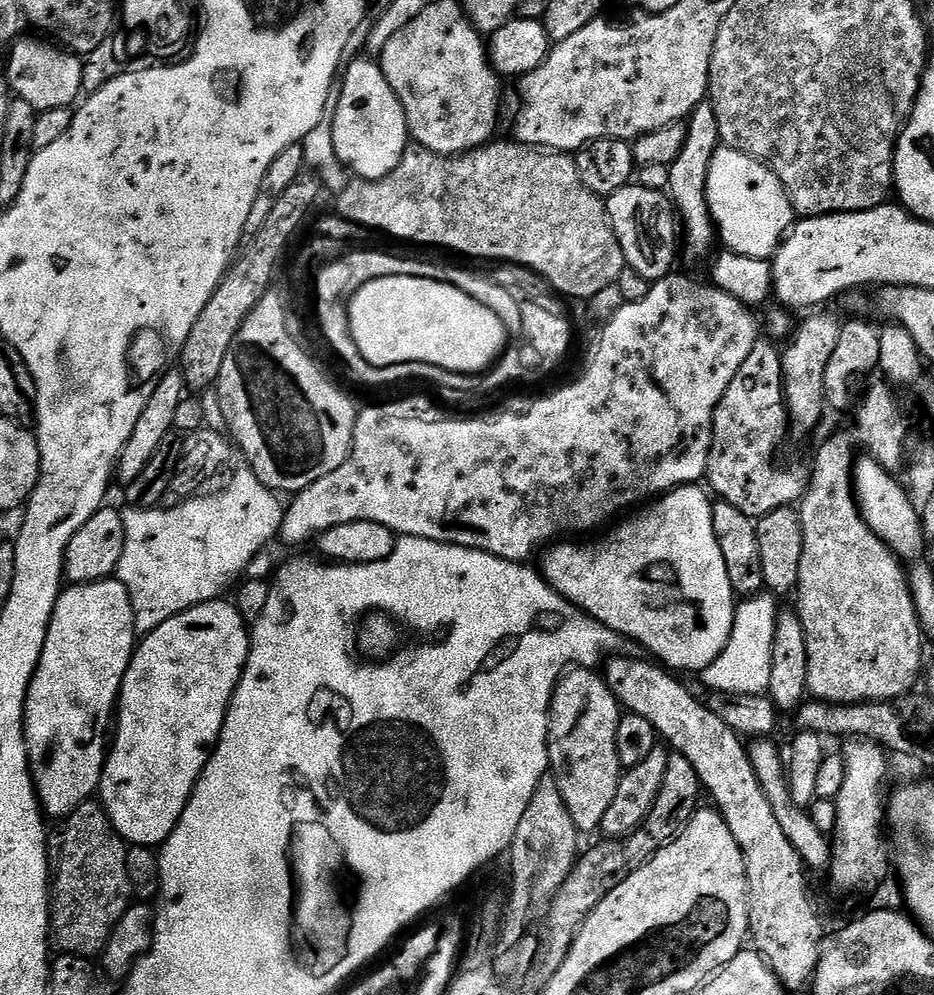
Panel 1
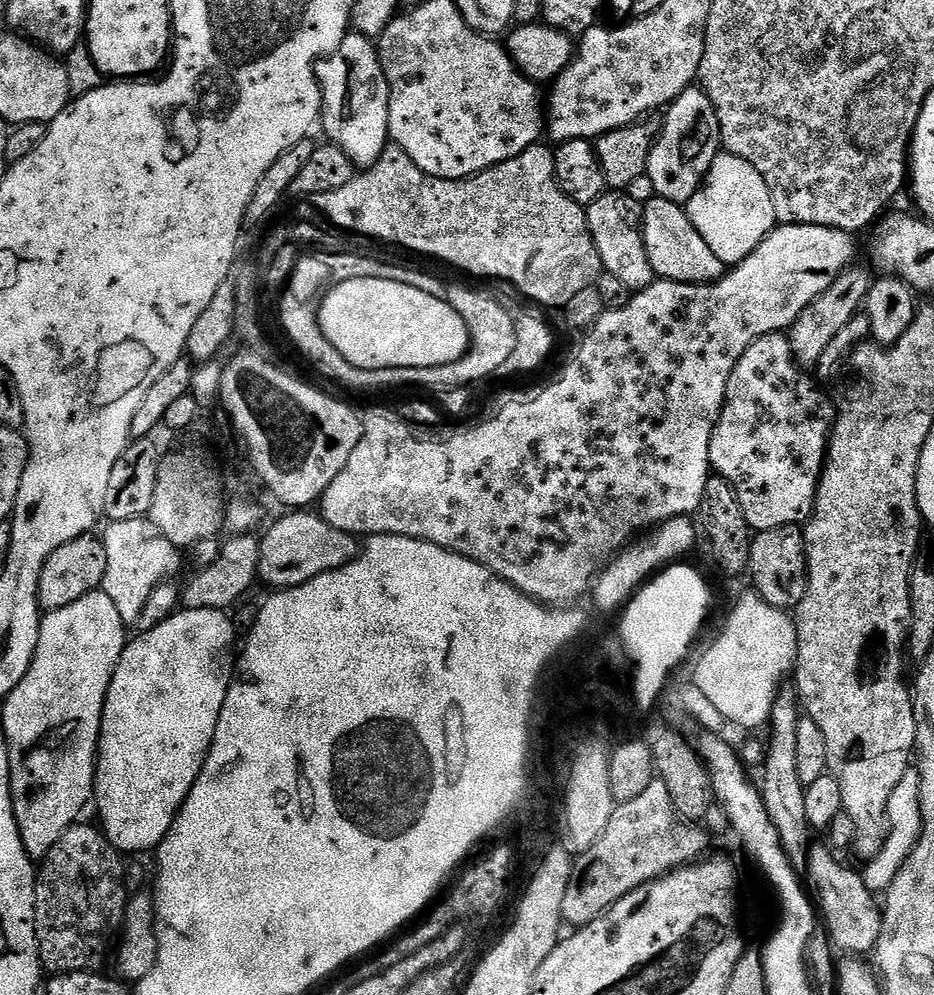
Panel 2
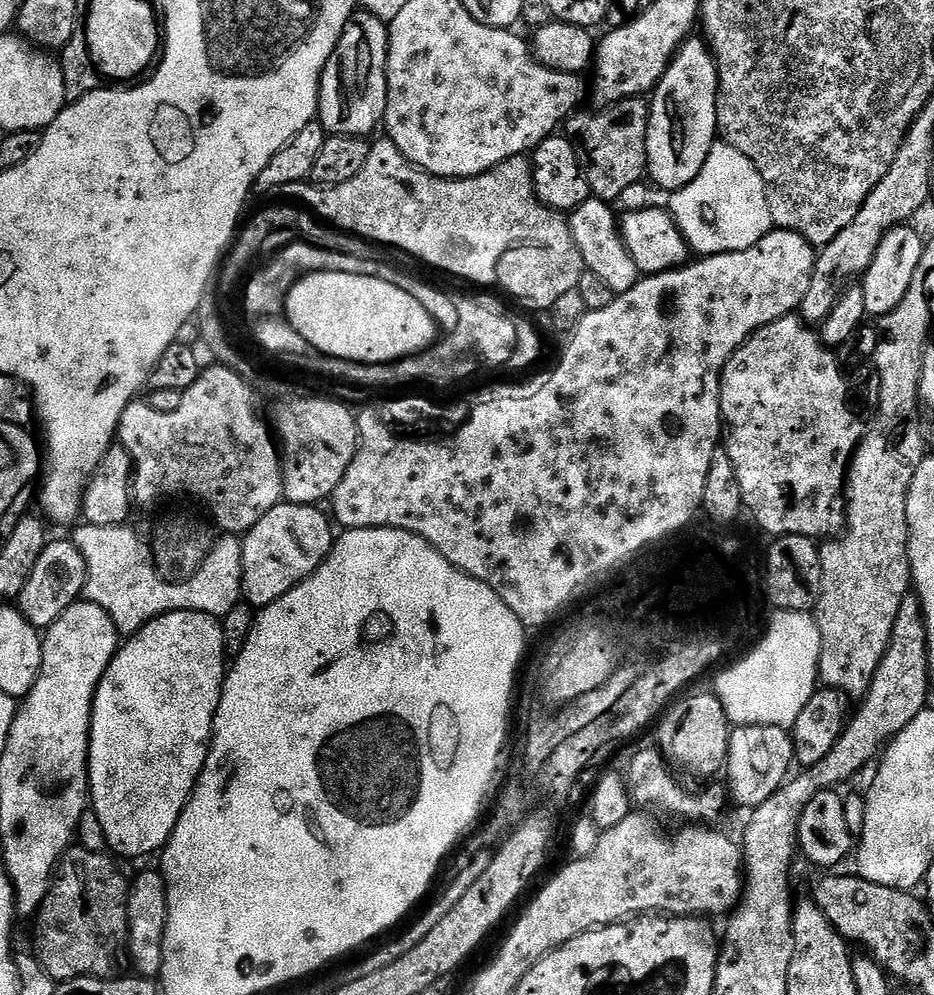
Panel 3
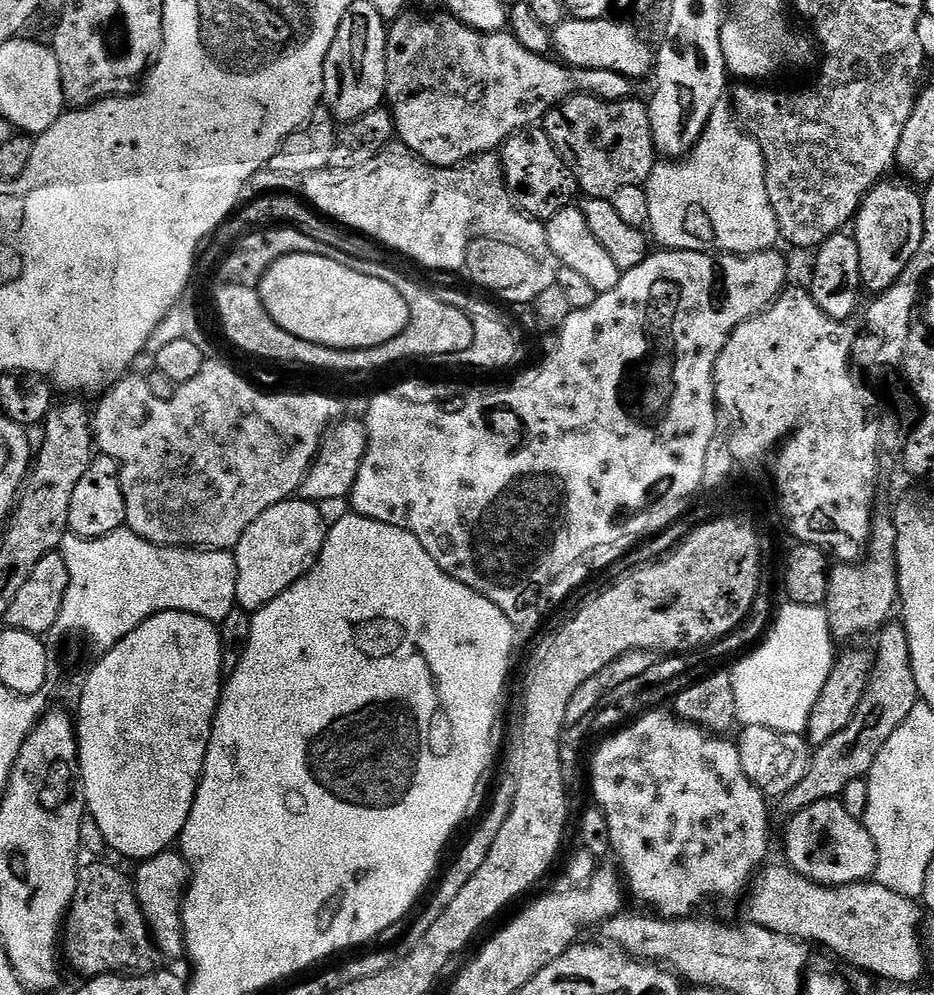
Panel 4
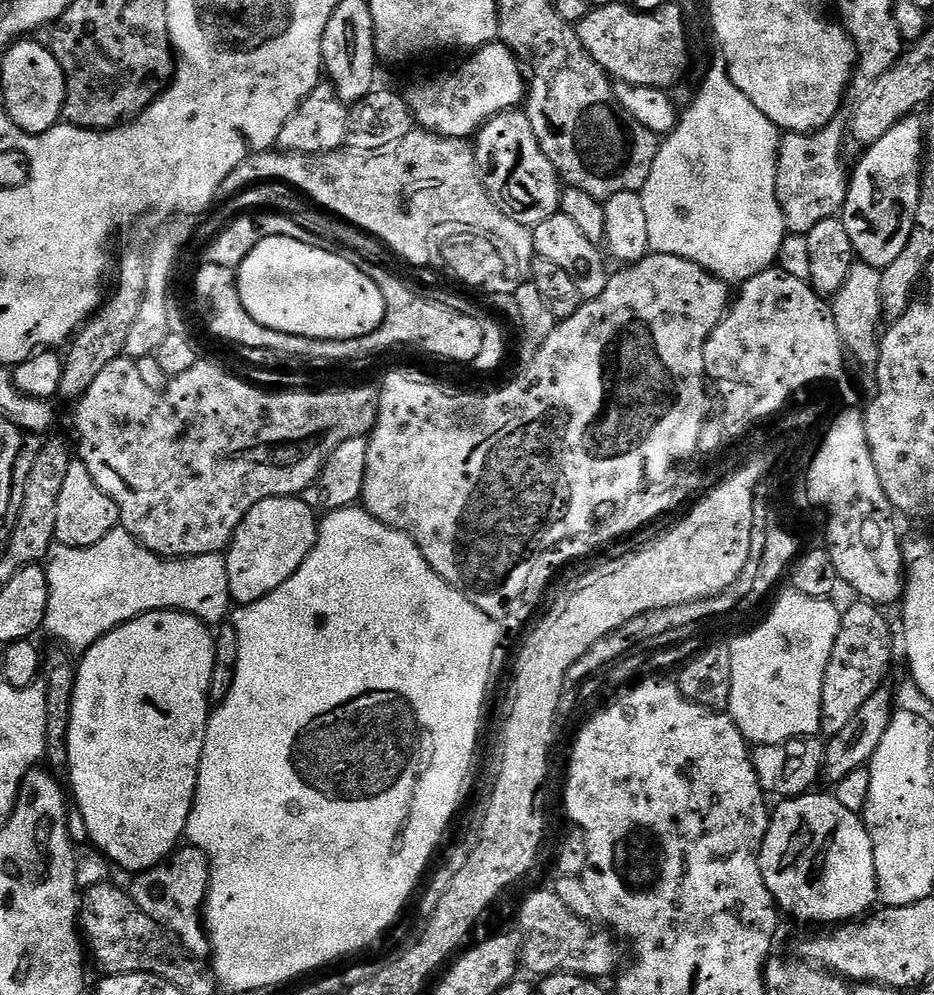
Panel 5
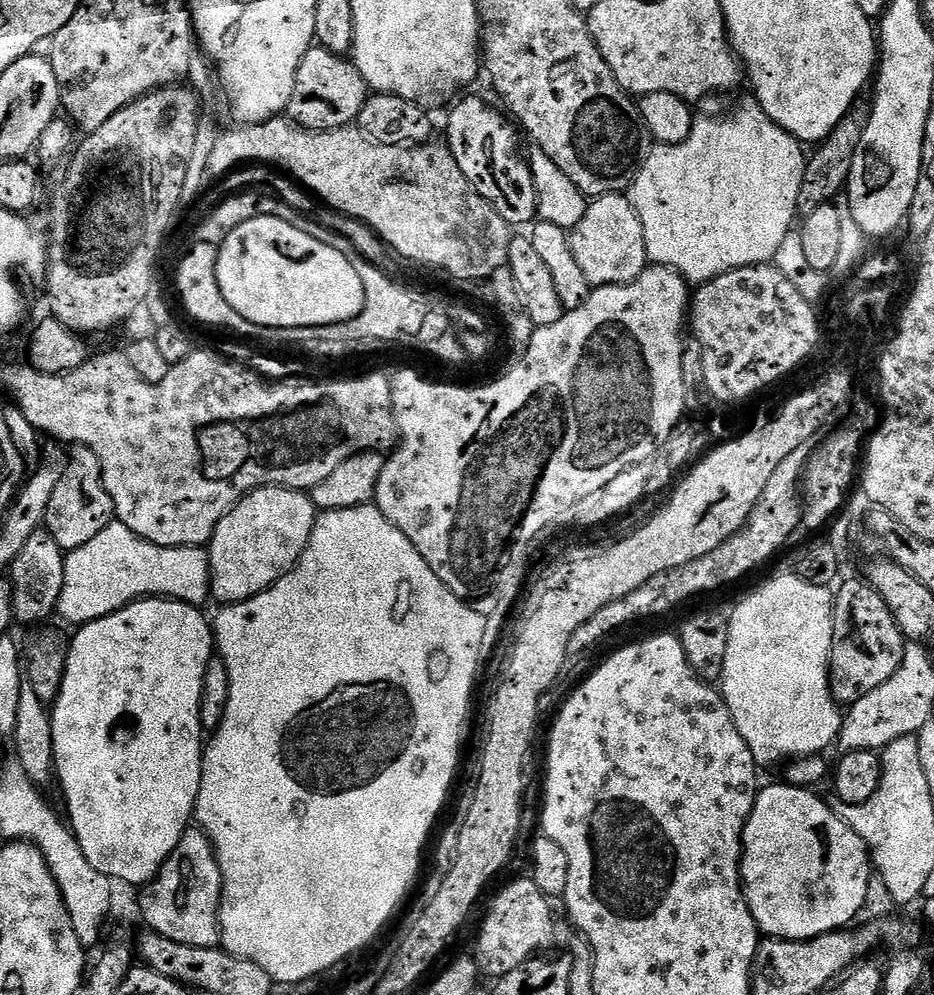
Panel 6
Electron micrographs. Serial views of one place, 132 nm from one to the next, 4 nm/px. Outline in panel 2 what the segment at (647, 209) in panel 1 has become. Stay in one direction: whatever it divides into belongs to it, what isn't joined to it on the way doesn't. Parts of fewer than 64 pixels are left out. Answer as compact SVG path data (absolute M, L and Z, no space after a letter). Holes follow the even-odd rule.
M608 190L587 205L588 229L594 238L594 246L600 255L603 271L614 274L626 282L629 290L649 288L654 282L650 258L646 258L644 230L642 227L642 204L624 190Z

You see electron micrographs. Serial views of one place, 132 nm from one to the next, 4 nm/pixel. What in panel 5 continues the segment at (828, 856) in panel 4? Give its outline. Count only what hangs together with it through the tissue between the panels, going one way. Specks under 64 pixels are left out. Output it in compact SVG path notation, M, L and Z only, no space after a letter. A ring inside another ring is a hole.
M812 795L784 798L777 808L775 805L768 821L768 833L762 842L760 869L781 913L789 912L796 920L824 924L820 926L840 926L863 917L873 907L871 904L877 903L874 846L867 826L857 813L846 810L835 795Z

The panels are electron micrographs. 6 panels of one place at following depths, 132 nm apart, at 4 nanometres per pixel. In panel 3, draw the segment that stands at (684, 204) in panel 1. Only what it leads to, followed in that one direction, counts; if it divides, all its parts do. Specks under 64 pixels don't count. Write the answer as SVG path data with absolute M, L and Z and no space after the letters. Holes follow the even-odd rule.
M689 38L680 45L666 74L662 74L650 96L647 175L655 187L668 194L685 188L698 178L702 166L706 166L712 145L718 140L716 91L720 83L716 59L707 43L696 39Z

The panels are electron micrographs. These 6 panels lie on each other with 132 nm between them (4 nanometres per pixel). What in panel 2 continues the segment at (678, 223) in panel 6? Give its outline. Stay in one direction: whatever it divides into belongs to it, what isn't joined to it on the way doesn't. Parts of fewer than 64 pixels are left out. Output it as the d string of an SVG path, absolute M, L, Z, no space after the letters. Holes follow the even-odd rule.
M726 151L716 155L703 186L688 200L686 211L690 222L694 222L694 230L702 234L702 242L726 266L741 264L778 224L774 202L762 174L750 162Z

